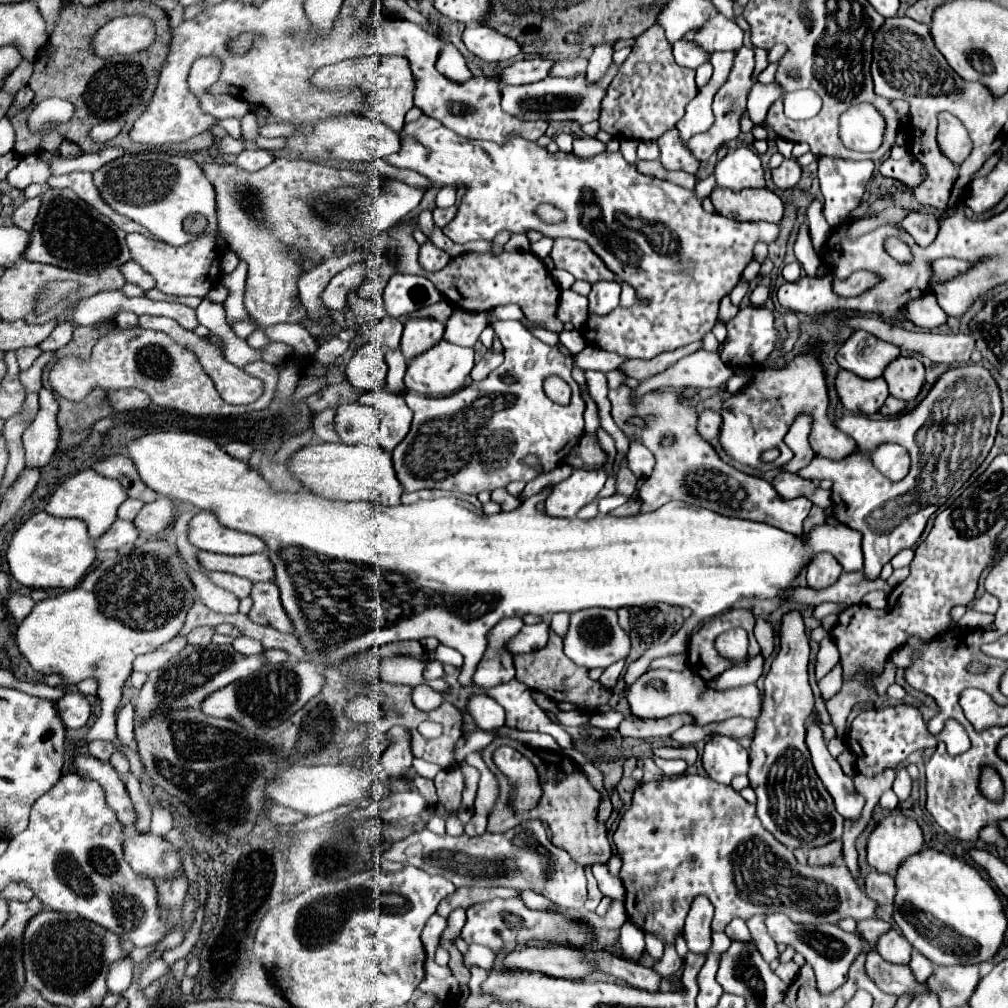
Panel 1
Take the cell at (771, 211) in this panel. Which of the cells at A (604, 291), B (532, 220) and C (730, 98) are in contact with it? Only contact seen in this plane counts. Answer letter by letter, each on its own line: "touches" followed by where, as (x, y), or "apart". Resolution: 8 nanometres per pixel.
A: apart
B: touches (745, 220)
C: apart

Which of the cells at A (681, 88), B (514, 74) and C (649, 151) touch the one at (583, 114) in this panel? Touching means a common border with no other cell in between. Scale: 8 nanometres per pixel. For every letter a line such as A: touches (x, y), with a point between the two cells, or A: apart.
A: touches (605, 92)
B: touches (524, 83)
C: apart

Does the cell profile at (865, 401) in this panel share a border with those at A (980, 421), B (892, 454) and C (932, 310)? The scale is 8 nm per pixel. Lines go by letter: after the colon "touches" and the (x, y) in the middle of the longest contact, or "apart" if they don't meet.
A: touches (862, 414)
B: apart
C: apart

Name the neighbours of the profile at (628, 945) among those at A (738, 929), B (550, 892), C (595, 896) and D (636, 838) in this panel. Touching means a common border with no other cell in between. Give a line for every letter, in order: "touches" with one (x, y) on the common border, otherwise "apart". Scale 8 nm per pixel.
A: apart
B: apart
C: apart
D: touches (636, 924)

